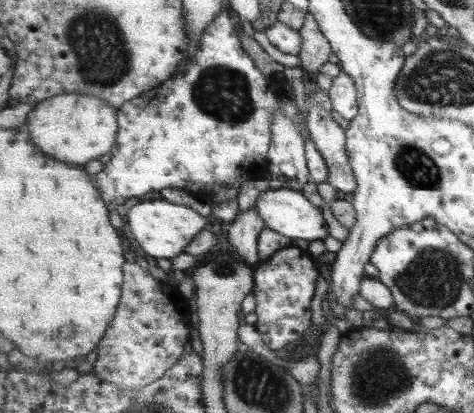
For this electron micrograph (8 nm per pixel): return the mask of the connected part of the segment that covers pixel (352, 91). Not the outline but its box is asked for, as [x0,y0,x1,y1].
[327,70,359,121]

